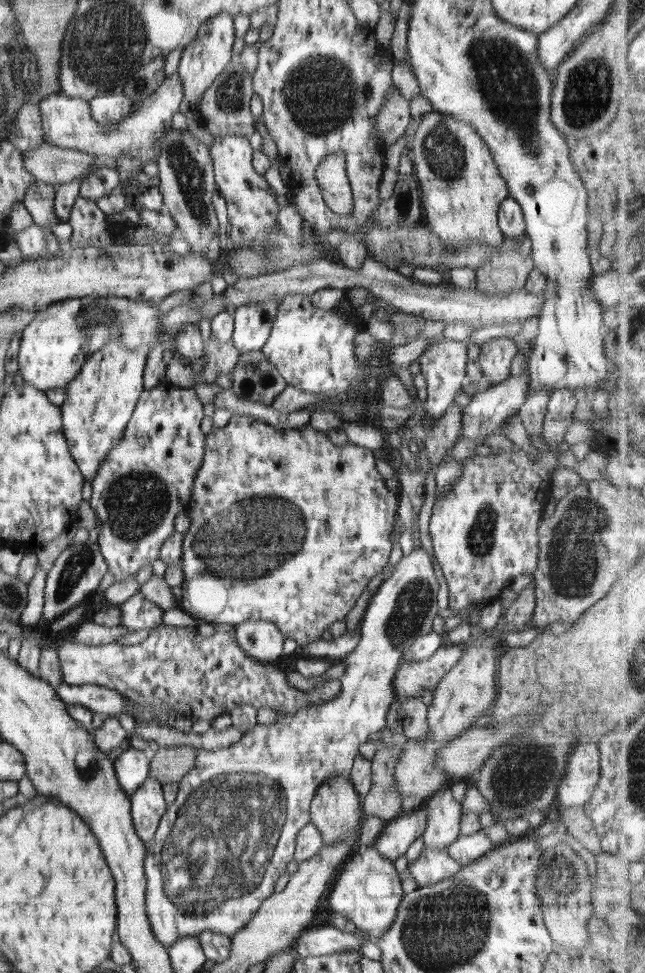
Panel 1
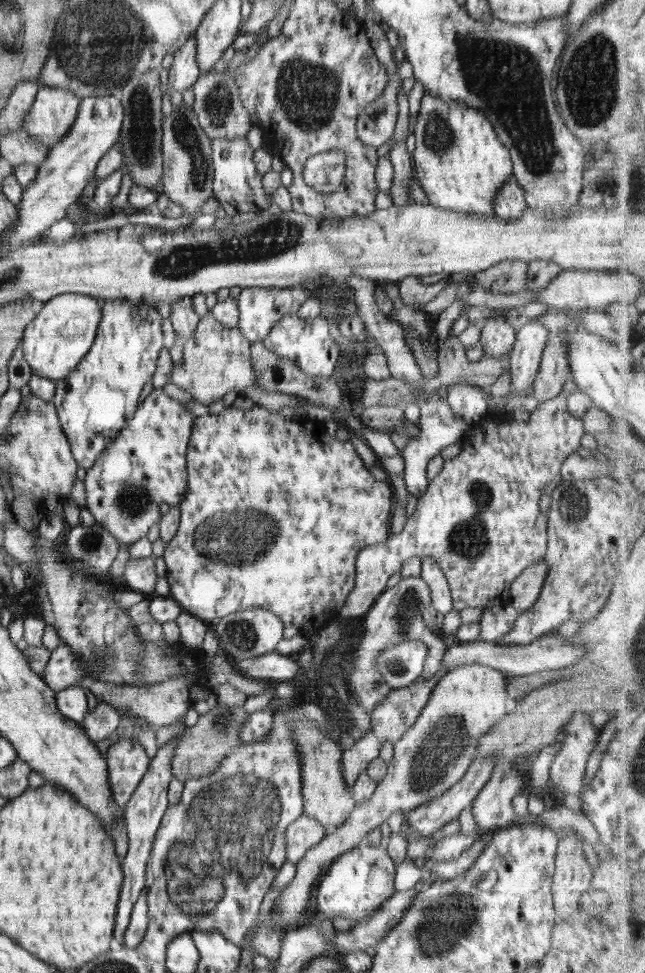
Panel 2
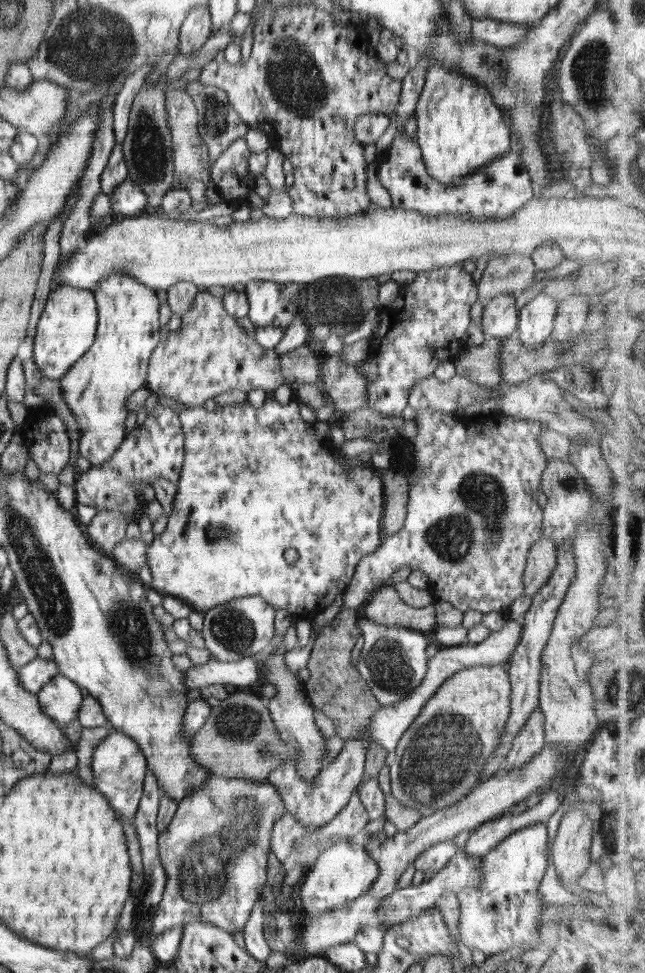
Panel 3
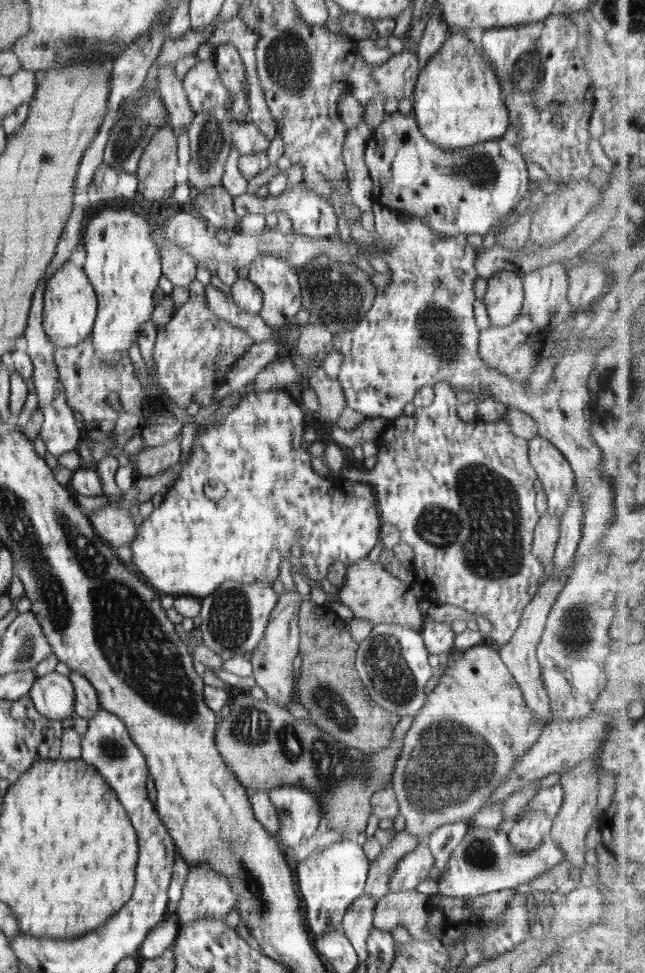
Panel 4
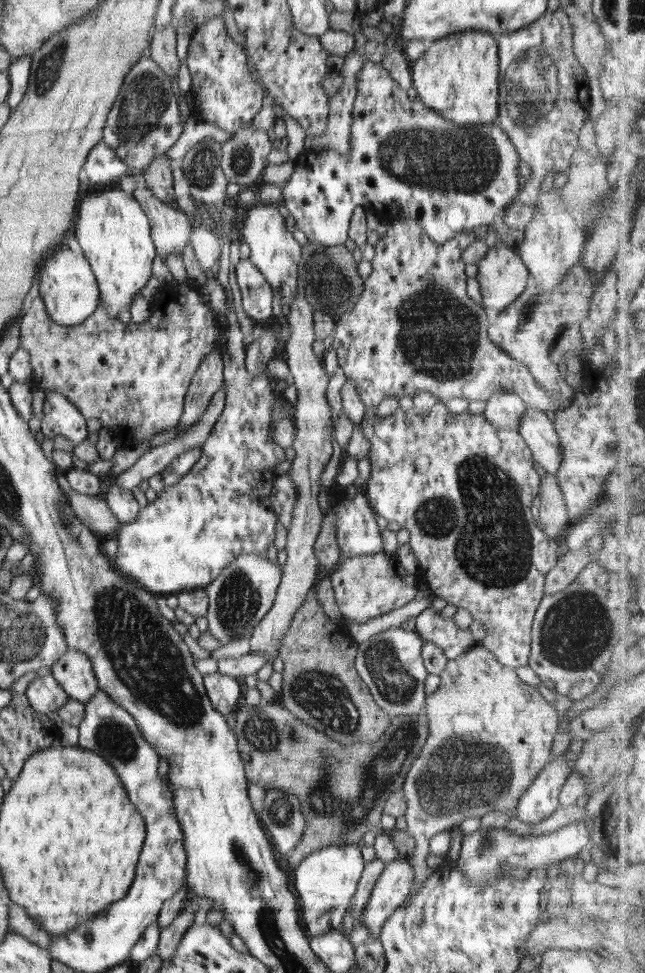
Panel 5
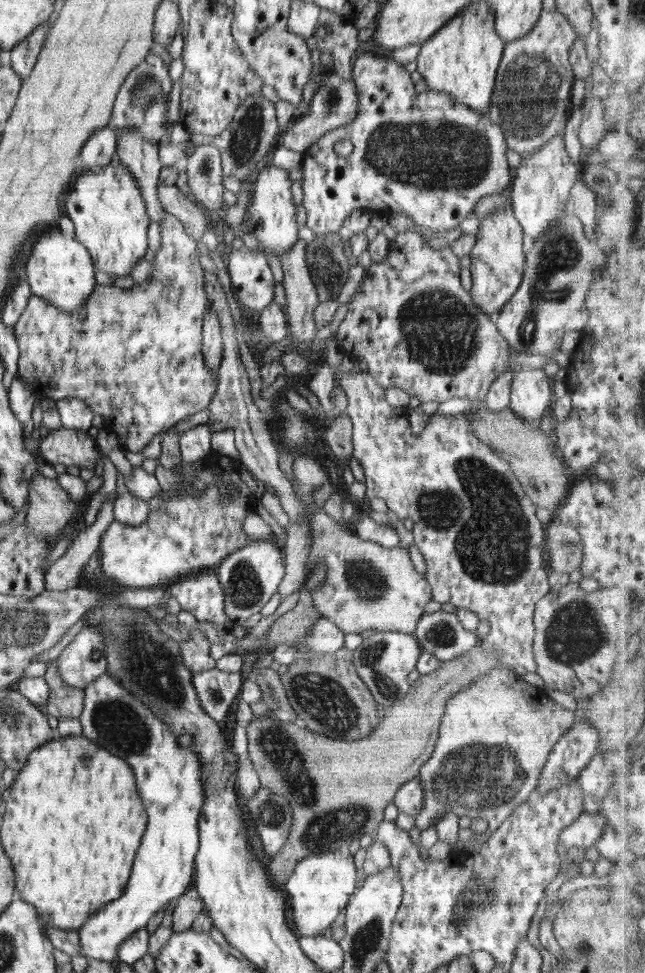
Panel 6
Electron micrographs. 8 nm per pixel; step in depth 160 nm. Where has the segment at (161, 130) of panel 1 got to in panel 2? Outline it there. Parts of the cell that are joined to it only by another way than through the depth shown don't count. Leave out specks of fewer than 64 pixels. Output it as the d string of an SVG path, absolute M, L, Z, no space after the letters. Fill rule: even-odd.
M191 34L185 45L173 54L173 59L171 68L164 73L163 86L166 92L182 93L201 75L196 62L195 34ZM41 85L23 122L24 130L46 147L54 147L76 122L80 102L68 90Z

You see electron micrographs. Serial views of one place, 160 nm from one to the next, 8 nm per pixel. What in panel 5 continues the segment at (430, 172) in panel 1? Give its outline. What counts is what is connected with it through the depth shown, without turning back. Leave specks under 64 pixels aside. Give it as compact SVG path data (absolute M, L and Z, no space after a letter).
M464 30L432 41L424 54L411 62L410 73L418 99L456 126L495 123L499 115L499 58L495 35L485 30Z

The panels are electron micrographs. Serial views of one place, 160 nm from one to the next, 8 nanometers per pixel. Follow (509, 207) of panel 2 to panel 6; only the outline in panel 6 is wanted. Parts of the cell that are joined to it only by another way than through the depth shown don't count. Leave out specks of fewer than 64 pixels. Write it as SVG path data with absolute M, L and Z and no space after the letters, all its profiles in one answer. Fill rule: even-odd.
M373 53L361 54L354 62L354 67L350 75L355 82L356 94L358 95L357 111L354 120L344 126L329 130L303 153L302 173L304 174L302 174L302 192L304 193L304 199L301 203L308 213L308 216L306 216L306 227L312 230L317 237L338 233L342 224L358 208L391 218L396 212L406 212L410 216L416 214L418 220L430 221L430 226L428 226L430 230L446 232L446 230L452 230L452 228L459 226L469 214L474 213L474 207L480 199L484 199L488 195L509 193L513 175L512 169L509 168L507 162L506 137L503 133L503 127L492 122L488 114L476 112L468 108L465 104L456 102L447 92L436 92L431 89L425 93L416 92L414 83L410 79L410 73L402 68L402 64L397 63L390 57L379 56ZM340 140L350 140L352 143L354 150L352 150L349 156L338 156L334 152L334 145Z

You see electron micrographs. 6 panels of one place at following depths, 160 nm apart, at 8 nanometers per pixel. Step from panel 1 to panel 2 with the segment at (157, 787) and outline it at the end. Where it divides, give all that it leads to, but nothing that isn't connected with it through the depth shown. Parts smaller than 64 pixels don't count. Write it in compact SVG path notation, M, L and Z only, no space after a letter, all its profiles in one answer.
M181 734L176 739L158 747L156 756L151 760L151 764L146 774L139 782L132 796L124 806L124 814L126 820L126 830L128 834L128 851L123 860L124 884L122 884L122 892L120 892L120 902L118 902L118 914L116 914L116 926L114 926L114 937L121 944L125 935L134 904L138 901L138 897L145 888L145 870L149 859L156 831L162 822L164 813L167 811L168 784L173 780L172 775L172 756L176 743L179 741Z

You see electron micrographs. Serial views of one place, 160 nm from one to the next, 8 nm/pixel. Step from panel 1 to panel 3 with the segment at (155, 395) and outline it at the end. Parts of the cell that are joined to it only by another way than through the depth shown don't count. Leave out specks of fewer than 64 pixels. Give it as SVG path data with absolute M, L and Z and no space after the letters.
M156 405L148 414L141 416L137 427L129 434L125 434L118 450L100 466L91 466L86 472L78 474L74 489L76 500L86 506L95 506L100 510L119 510L130 521L138 521L143 516L142 502L138 500L140 495L136 491L136 484L154 484L157 478L167 478L177 484L179 474L183 467L185 455L185 435L182 432L179 416L172 407Z

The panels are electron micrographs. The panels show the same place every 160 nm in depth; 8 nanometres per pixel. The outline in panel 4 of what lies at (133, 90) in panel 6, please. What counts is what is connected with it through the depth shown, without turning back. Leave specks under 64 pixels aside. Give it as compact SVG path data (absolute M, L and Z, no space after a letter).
M145 84L132 95L138 95L137 100L133 100L131 96L123 98L123 104L118 108L115 113L117 122L111 128L111 135L109 136L108 143L104 150L103 162L114 169L120 169L129 174L136 174L138 170L138 162L142 158L144 148L150 144L152 135L160 128L168 125L171 128L171 120L169 120L169 112L163 104L163 99L157 92L149 94Z

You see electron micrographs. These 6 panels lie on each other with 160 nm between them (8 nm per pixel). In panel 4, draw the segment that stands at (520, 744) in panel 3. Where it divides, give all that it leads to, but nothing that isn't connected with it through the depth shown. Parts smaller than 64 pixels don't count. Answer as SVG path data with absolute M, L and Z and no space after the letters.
M573 558L573 562L571 562L571 565L565 572L553 572L550 575L548 581L540 587L540 590L536 592L534 598L525 606L518 629L514 632L514 636L510 638L510 642L497 648L502 662L504 662L504 665L510 670L510 674L514 676L514 680L519 684L528 709L532 709L534 715L539 718L551 716L552 709L550 699L548 699L548 694L543 686L544 682L542 681L540 666L536 660L536 647L545 630L547 616L551 606L559 595L559 592L563 589L563 586L567 583L574 565L575 558Z

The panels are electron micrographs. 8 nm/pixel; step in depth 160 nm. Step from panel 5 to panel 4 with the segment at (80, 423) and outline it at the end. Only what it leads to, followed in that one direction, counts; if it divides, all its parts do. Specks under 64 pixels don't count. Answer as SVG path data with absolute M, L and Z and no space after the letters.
M48 278L40 281L34 293L34 297L32 298L27 327L24 332L27 340L23 344L23 347L26 349L34 365L33 382L39 400L38 409L40 409L44 415L40 438L44 441L47 452L50 452L52 456L58 458L62 456L62 454L66 454L66 452L72 452L72 450L76 451L77 447L82 442L84 432L80 426L76 426L77 420L74 419L74 410L68 406L65 388L60 382L59 372L57 371L57 366L53 359L55 349L53 344L49 341L48 335L43 327L43 299L47 280Z

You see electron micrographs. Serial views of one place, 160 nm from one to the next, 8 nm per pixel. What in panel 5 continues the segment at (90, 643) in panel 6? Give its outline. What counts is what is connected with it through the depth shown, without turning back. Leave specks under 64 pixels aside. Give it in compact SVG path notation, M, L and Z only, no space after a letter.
M69 649L58 663L54 663L52 678L59 682L70 699L82 704L88 703L98 690L92 663L80 651Z

